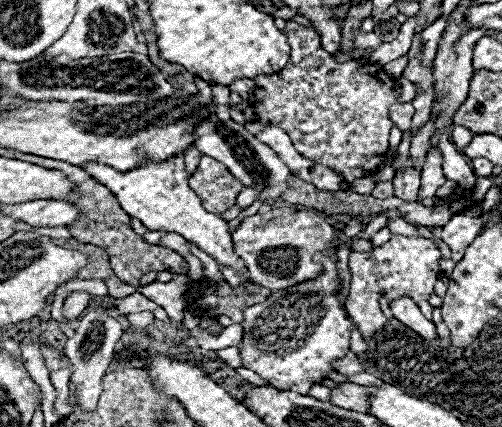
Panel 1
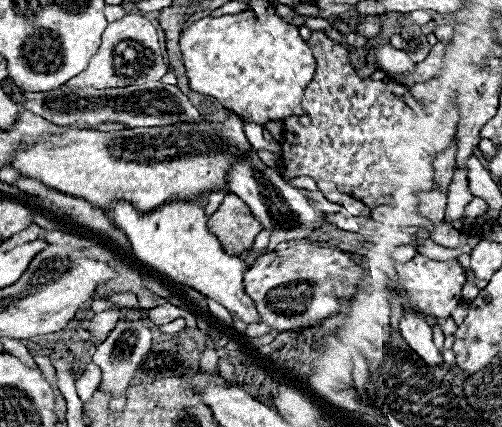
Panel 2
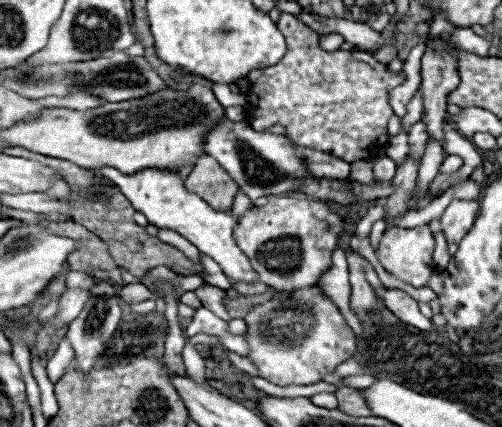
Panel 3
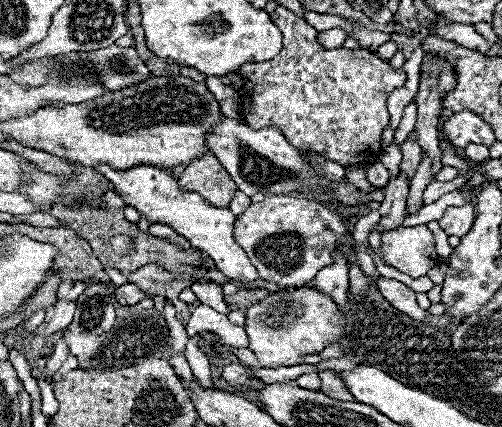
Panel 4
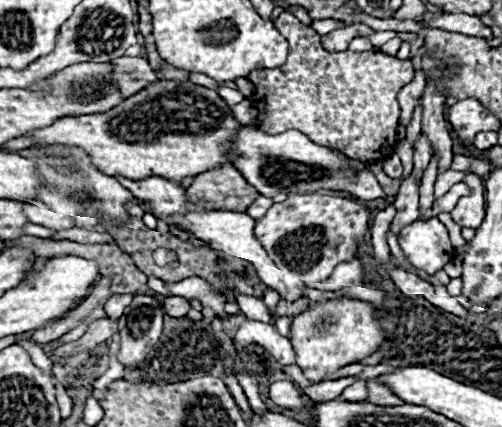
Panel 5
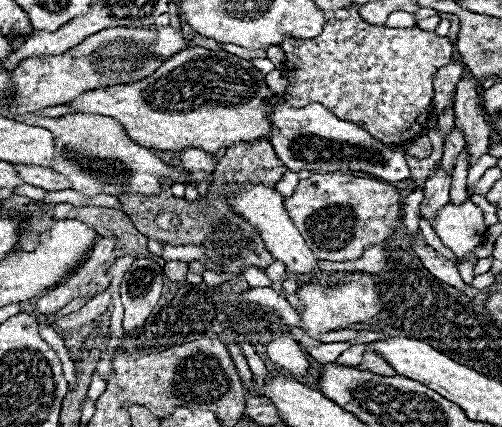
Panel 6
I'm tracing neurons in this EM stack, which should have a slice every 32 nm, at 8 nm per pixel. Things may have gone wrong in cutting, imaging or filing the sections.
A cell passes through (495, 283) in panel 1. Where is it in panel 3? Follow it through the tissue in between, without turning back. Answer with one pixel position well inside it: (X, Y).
(475, 283)

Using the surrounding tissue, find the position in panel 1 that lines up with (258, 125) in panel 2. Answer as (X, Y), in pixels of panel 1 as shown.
(226, 87)

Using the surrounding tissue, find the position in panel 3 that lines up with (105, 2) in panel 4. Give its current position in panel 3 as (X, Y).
(108, 11)

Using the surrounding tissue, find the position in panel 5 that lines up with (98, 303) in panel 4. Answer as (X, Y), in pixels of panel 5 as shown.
(145, 315)

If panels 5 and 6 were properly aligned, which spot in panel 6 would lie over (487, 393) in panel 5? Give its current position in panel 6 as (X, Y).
(480, 373)

